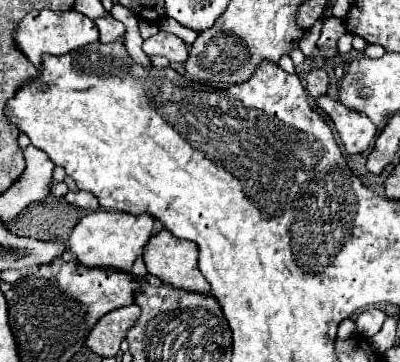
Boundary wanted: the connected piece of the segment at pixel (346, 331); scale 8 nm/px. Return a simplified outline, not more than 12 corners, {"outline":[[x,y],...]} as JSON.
{"outline":[[347,318],[337,332],[339,339],[346,340],[357,335],[355,321]]}

